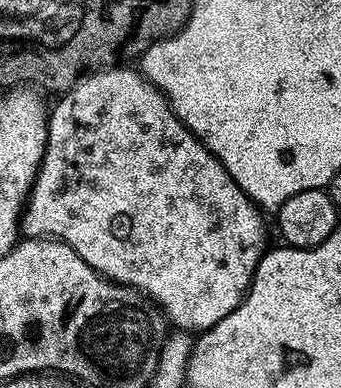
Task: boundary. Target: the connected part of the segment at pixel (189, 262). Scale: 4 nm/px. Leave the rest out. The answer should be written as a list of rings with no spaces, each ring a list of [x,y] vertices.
[[[131,67],[106,69],[104,73],[88,73],[58,98],[60,101],[56,103],[55,109],[53,105],[47,123],[47,149],[43,153],[43,162],[35,174],[34,184],[21,214],[21,233],[27,239],[63,241],[98,273],[147,294],[163,310],[172,326],[183,331],[206,331],[221,323],[225,315],[237,308],[251,288],[257,263],[263,258],[269,245],[267,229],[263,226],[264,214],[248,197],[247,192],[232,179],[229,171],[225,171],[223,164],[195,138],[194,133],[188,131],[186,125],[171,110],[171,102],[155,86],[148,84],[146,78],[136,70],[135,73]]]

